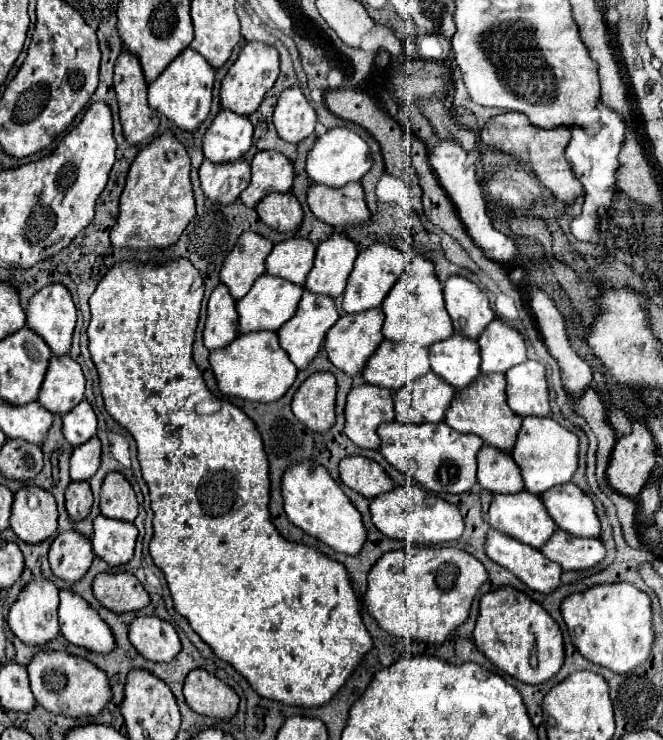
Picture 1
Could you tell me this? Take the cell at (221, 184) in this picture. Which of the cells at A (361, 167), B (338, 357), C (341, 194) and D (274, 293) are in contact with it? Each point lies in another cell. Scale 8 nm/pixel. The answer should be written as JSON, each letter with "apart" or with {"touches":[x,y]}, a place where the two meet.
{"A":"apart","B":"apart","C":"apart","D":"apart"}

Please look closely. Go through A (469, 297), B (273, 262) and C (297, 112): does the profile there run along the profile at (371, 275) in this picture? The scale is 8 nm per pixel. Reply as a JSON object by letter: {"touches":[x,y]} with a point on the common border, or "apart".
{"A":"apart","B":"apart","C":"apart"}

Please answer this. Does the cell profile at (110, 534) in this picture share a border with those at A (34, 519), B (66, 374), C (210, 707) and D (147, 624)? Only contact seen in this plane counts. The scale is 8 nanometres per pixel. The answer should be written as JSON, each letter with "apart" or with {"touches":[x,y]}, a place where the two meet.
{"A":"apart","B":"apart","C":"apart","D":"apart"}

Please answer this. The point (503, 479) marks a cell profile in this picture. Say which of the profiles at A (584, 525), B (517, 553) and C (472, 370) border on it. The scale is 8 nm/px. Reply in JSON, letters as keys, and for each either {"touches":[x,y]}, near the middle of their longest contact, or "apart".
{"A":"apart","B":"apart","C":"apart"}

